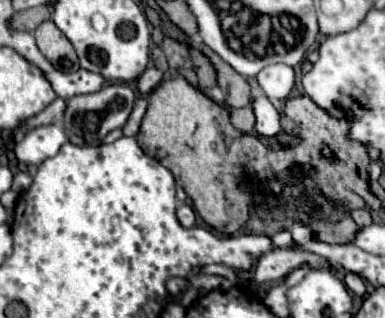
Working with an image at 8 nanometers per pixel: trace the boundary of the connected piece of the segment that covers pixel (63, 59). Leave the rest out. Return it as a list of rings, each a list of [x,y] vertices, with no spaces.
[[[53,21],[41,23],[35,29],[35,39],[39,51],[43,53],[43,57],[47,57],[47,61],[51,61],[51,65],[55,65],[55,69],[63,73],[75,73],[79,69],[79,59],[73,45]]]

